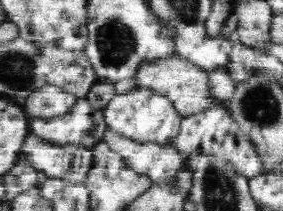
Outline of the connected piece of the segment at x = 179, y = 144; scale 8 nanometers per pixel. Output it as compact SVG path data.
M220 106L208 108L203 113L184 118L181 122L180 133L171 145L182 156L182 159L210 155L231 162L236 168L236 172L249 181L262 175L262 160L258 158L254 144L246 138L228 110Z

